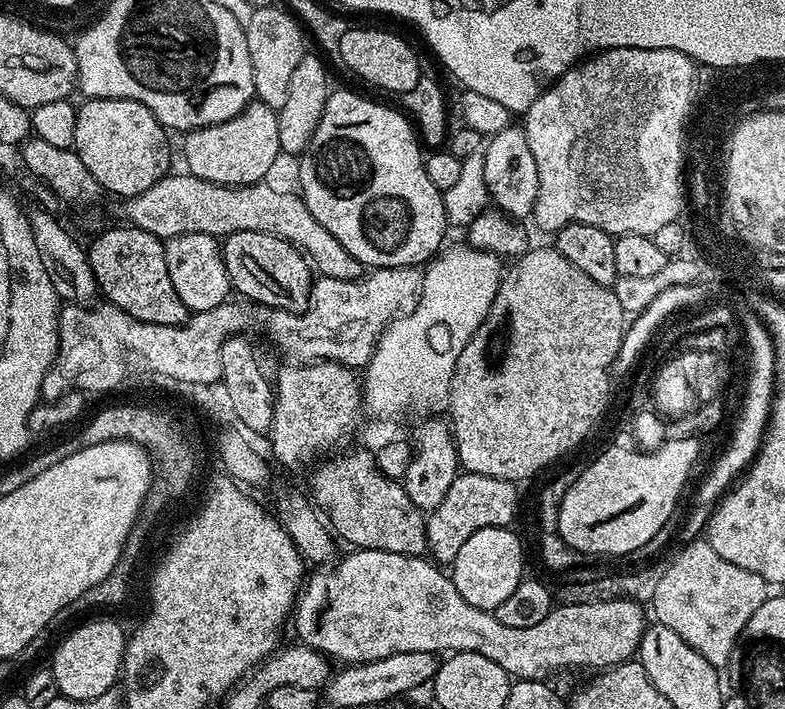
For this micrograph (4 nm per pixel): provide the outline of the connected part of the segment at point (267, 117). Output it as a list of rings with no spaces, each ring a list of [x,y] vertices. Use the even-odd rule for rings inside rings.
[[[259,102],[246,105],[233,120],[194,128],[183,137],[184,164],[189,173],[206,182],[239,186],[259,184],[282,156],[278,142],[277,109]]]

